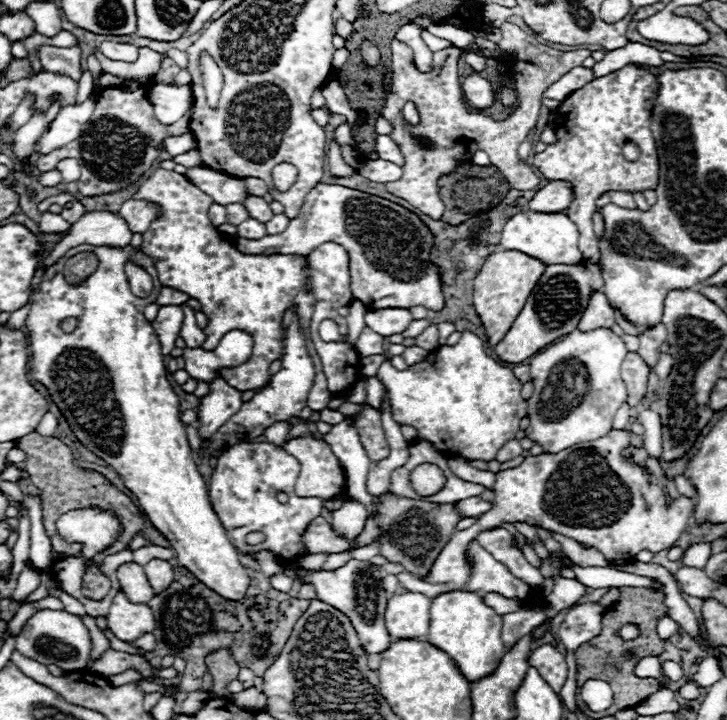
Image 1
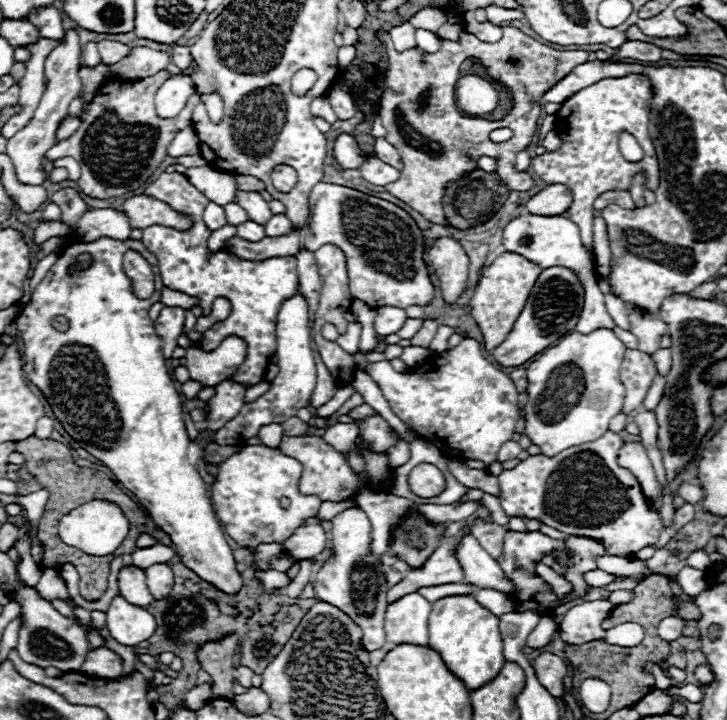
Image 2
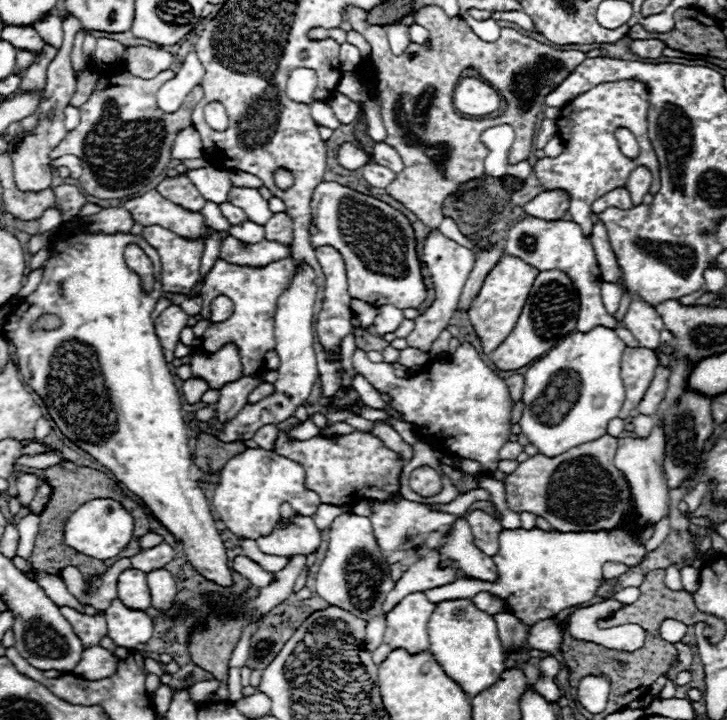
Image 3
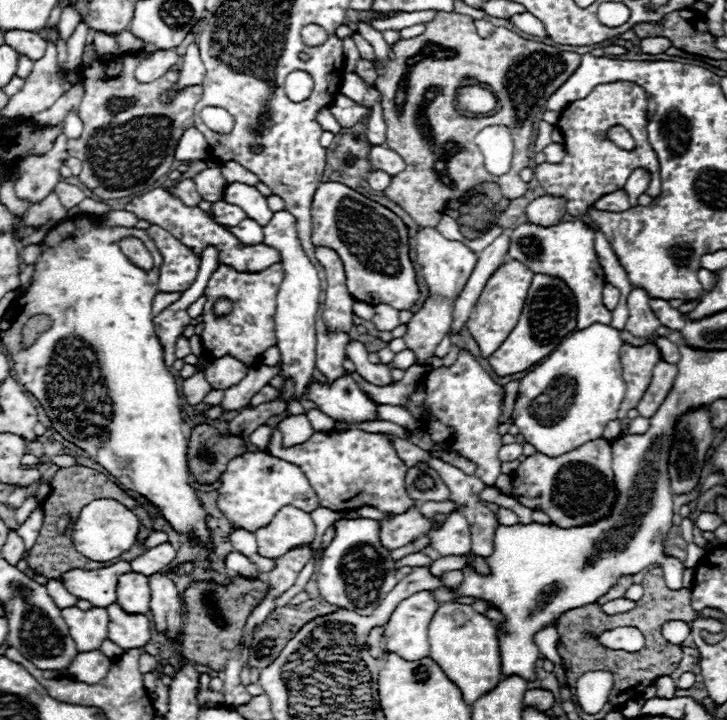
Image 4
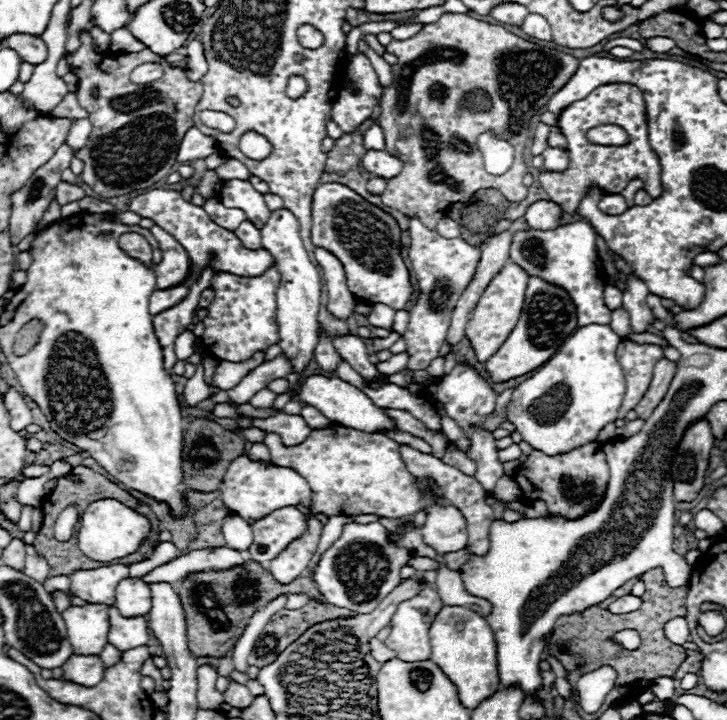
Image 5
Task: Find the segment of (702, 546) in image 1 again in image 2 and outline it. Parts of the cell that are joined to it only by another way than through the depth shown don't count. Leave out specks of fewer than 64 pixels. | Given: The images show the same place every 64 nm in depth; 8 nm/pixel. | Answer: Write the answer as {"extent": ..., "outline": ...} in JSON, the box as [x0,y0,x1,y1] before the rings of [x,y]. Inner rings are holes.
{"extent":[688,550,710,570],"outline":[[[696,550],[688,556],[688,566],[696,568],[696,570],[706,570],[708,564],[710,564],[710,560],[708,560],[708,554],[704,550]]]}

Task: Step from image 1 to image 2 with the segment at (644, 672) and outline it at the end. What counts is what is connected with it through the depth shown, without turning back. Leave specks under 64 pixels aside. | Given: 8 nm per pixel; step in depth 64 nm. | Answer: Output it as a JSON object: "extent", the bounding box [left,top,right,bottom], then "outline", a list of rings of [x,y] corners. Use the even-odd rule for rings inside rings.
{"extent":[644,662,670,690],"outline":[[[648,662],[646,666],[644,666],[644,670],[646,672],[650,672],[652,676],[655,678],[655,686],[656,688],[662,688],[662,690],[666,690],[670,684],[670,678],[664,674],[664,670],[658,666],[658,664],[654,664],[654,662]]]}

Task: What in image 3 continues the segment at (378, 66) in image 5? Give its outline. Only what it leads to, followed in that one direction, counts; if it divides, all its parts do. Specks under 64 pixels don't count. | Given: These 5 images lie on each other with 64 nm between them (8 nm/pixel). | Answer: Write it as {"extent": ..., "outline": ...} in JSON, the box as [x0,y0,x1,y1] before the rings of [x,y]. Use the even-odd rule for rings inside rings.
{"extent":[346,30,370,56],"outline":[[[348,30],[346,42],[348,42],[348,44],[354,44],[354,46],[362,52],[362,56],[370,56],[370,44],[368,44],[356,30]]]}

